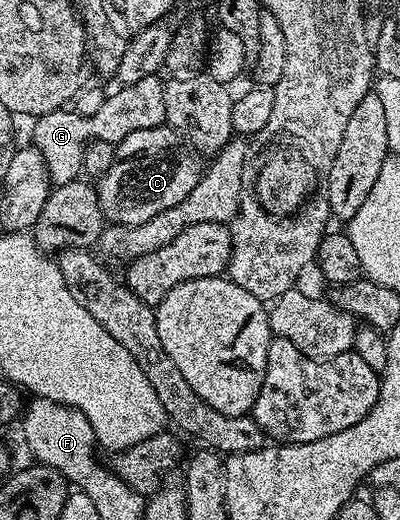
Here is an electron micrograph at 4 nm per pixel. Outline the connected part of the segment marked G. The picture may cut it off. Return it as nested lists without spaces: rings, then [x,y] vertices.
[[[158,75],[141,78],[139,82],[124,84],[108,98],[104,104],[95,108],[92,116],[82,116],[79,112],[67,112],[66,107],[58,108],[38,117],[35,124],[33,147],[45,158],[52,185],[68,184],[80,179],[83,168],[83,155],[87,152],[90,140],[100,140],[103,144],[114,146],[121,143],[133,130],[162,128],[165,124],[164,81]]]

